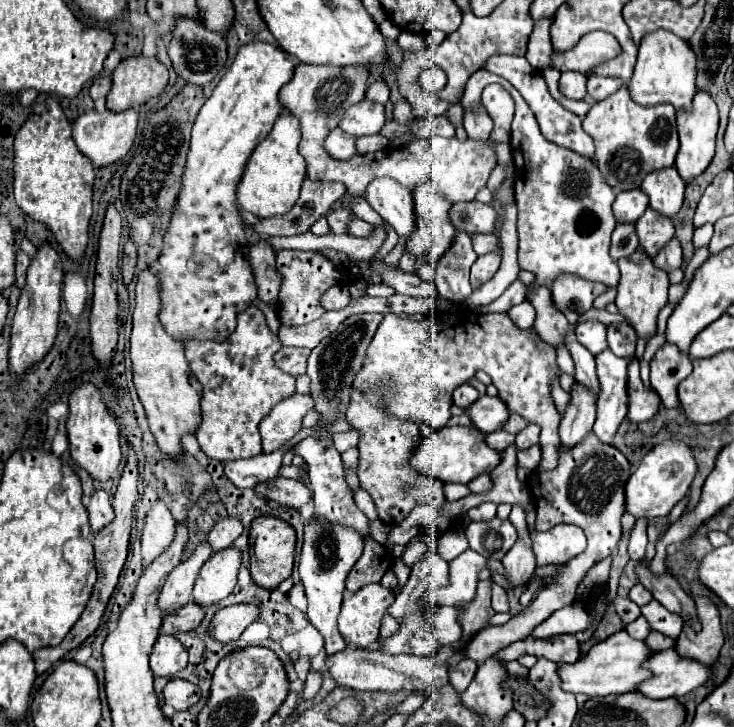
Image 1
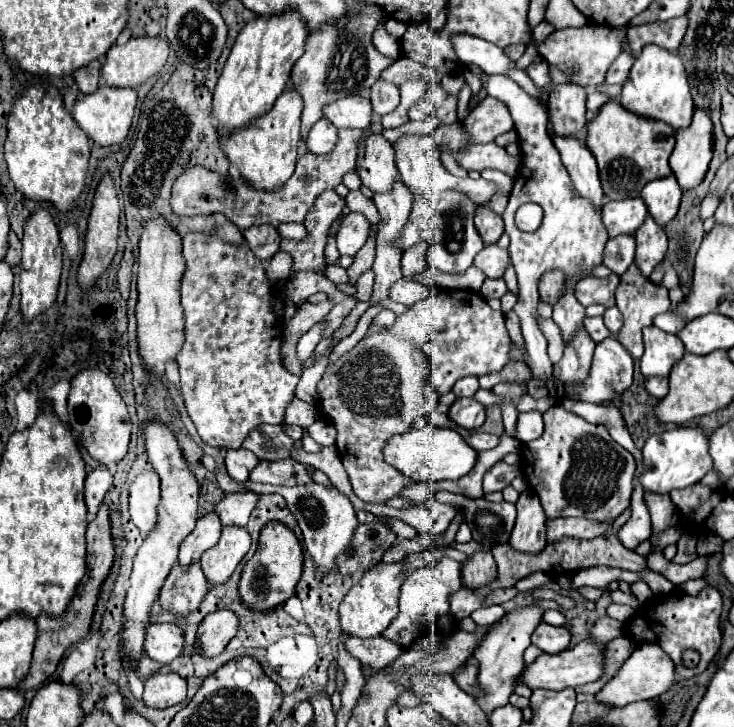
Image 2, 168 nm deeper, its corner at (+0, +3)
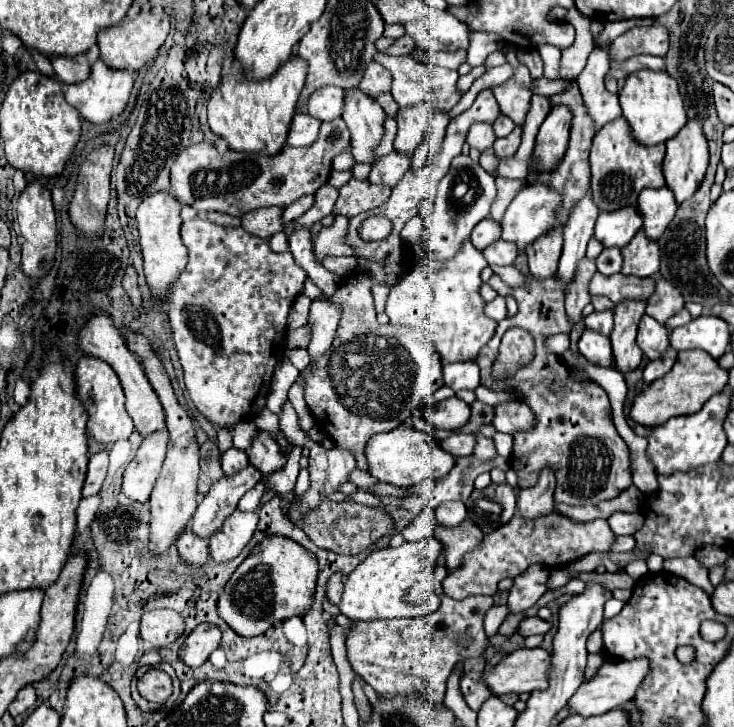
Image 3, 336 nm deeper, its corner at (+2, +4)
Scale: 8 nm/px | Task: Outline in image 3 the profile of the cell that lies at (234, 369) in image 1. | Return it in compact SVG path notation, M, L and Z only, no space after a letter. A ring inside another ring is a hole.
M196 216L182 222L182 240L188 248L188 264L170 284L168 316L184 368L184 382L196 408L216 428L236 426L240 420L258 414L266 404L272 372L286 348L288 310L304 292L306 272L294 262L290 252L274 252L266 240L248 234L242 226L218 226Z

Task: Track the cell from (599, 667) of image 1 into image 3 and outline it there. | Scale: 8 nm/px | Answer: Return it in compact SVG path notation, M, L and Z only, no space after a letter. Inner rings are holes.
M520 648L510 654L506 654L490 672L482 674L484 684L490 688L494 696L502 694L522 694L522 692L532 692L532 690L542 690L548 686L548 668L550 668L550 654L542 648Z

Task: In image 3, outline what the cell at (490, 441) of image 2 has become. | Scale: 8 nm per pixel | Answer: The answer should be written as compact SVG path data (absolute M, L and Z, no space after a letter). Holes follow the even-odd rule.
M450 434L448 438L444 438L440 442L440 446L448 452L448 454L454 454L456 458L458 456L470 456L474 452L474 444L476 444L476 438L472 434Z

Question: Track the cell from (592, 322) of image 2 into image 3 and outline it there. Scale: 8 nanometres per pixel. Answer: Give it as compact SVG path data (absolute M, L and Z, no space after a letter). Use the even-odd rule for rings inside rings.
M612 310L592 312L590 316L586 316L586 326L608 336L610 334L610 328L612 328Z

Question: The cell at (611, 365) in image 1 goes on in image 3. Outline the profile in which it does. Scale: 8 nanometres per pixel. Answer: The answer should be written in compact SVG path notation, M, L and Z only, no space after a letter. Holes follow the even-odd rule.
M584 328L580 340L578 340L578 350L594 364L600 364L600 366L606 366L606 368L614 368L612 366L612 352L610 352L610 338L596 332L596 330L590 330L590 328Z

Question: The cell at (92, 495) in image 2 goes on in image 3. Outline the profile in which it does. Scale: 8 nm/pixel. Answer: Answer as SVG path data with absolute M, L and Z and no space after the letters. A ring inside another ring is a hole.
M102 450L98 454L94 454L88 462L88 474L86 474L86 482L84 482L84 490L82 496L94 496L100 492L102 482L106 478L108 472L108 452Z

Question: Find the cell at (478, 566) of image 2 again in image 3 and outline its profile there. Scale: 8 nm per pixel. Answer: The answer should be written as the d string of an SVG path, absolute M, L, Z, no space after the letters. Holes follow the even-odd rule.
M468 518L452 528L436 524L434 536L444 544L444 558L448 570L458 568L462 564L462 556L470 550L476 550L482 542L482 530L478 530L474 522L468 522Z

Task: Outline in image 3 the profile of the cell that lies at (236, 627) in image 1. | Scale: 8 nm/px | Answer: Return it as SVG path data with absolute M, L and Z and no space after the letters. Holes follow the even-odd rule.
M200 624L184 640L184 644L178 650L178 656L186 666L198 668L218 648L220 638L222 638L222 632L214 624Z

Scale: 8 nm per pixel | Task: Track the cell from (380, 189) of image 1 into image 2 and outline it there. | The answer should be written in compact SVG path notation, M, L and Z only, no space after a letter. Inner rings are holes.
M368 131L366 139L360 143L360 153L356 161L356 171L362 179L362 185L372 193L392 191L392 183L398 179L394 147L382 137Z

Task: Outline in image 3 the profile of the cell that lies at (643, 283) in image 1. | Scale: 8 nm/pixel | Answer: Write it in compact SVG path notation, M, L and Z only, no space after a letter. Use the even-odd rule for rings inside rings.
M624 300L614 308L614 328L610 332L614 370L626 374L642 362L642 350L636 346L636 328L644 314L646 302Z

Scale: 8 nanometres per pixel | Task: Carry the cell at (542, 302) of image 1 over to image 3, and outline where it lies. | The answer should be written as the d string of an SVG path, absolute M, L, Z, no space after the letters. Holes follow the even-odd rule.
M562 228L554 230L554 234L544 234L536 238L528 248L528 266L536 280L544 280L556 274L558 260L562 254Z

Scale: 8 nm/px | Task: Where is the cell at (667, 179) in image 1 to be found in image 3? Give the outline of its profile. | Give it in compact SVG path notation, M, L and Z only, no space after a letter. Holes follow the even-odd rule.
M666 186L660 190L642 190L638 198L638 212L644 220L644 234L656 242L672 222L676 208L678 204L674 200L674 194Z

